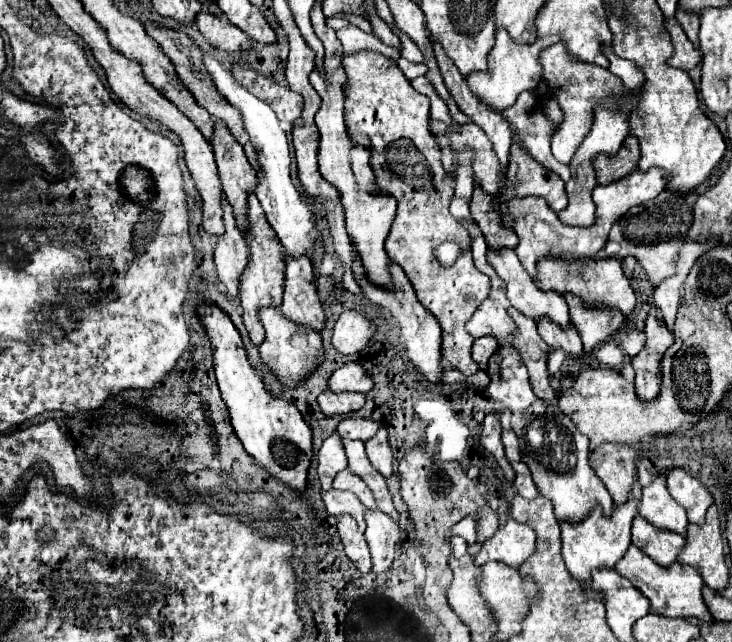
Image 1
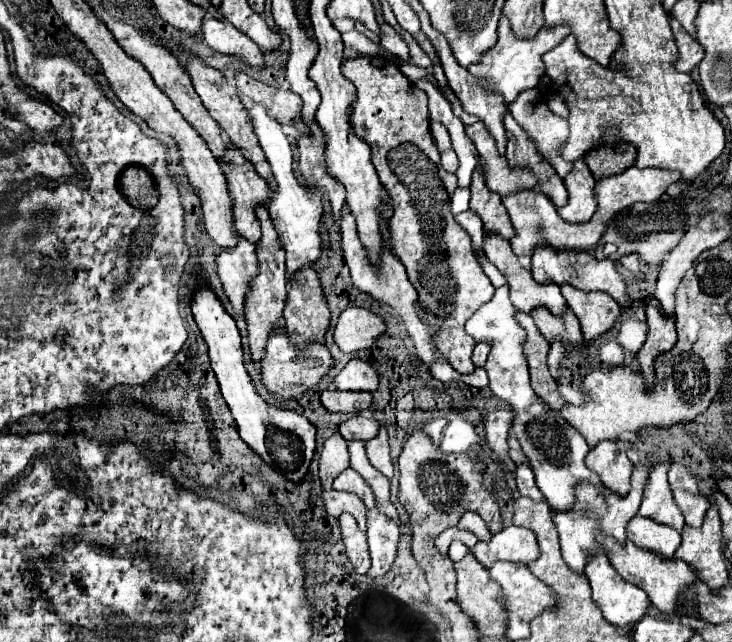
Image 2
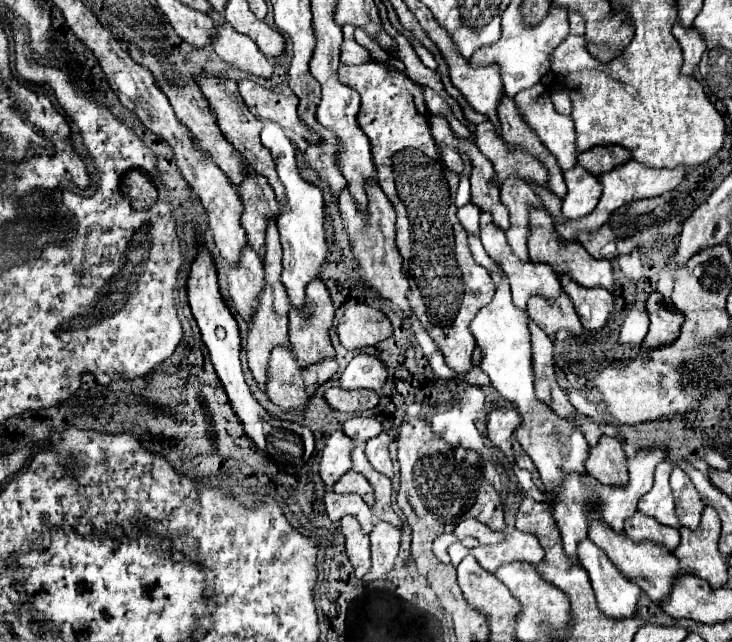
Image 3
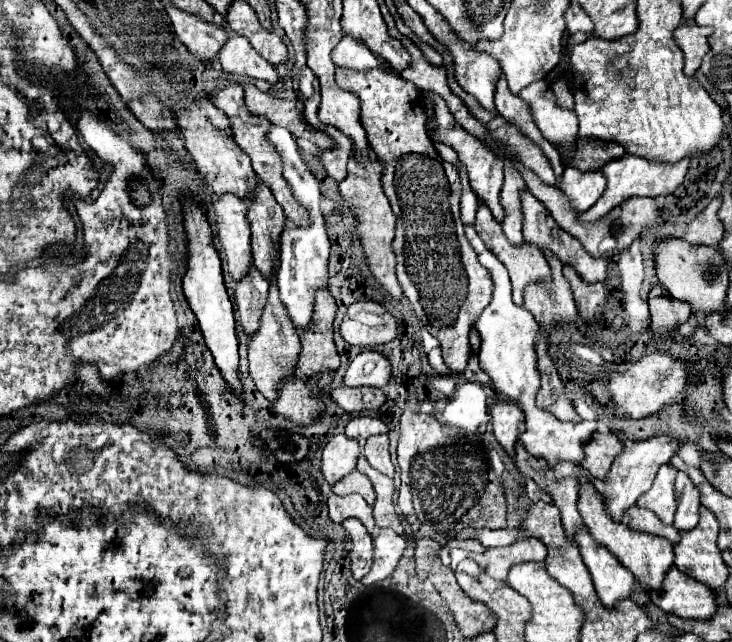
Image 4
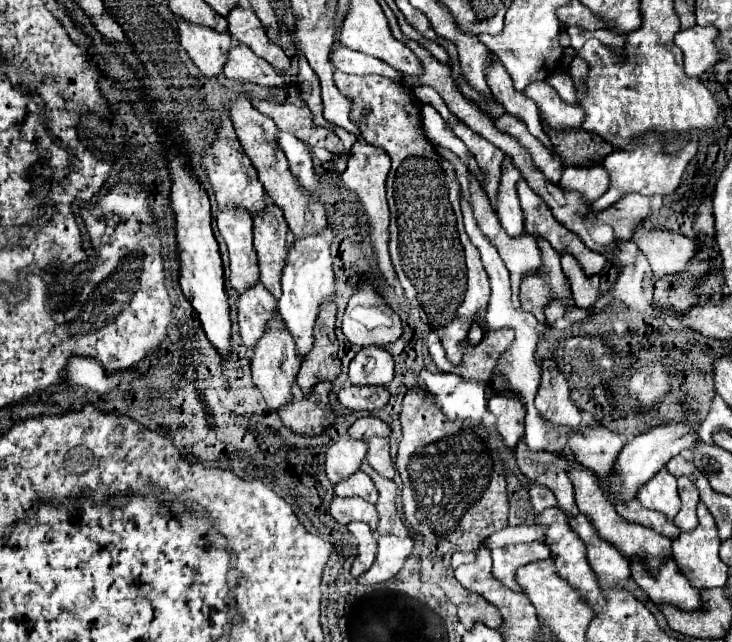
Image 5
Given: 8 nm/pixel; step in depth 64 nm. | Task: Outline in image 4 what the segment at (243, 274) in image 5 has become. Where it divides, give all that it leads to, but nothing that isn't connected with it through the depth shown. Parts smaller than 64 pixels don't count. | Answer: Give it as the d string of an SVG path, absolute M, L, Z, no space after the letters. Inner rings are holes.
M214 196L214 218L218 228L220 244L226 250L228 270L232 280L242 280L252 268L250 250L250 224L248 224L248 204L236 196Z

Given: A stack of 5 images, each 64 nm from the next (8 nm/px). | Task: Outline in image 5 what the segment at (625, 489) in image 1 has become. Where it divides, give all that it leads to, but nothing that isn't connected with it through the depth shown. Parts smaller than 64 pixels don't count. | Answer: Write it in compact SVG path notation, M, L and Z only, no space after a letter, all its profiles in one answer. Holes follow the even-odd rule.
M582 426L582 434L570 434L568 448L576 462L606 478L624 442L604 426Z

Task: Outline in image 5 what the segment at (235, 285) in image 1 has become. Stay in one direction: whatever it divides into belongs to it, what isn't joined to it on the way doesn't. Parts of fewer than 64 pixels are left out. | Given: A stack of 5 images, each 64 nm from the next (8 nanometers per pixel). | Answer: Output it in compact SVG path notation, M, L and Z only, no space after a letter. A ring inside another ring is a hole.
M258 282L238 298L238 326L242 342L254 350L256 342L264 336L268 322L278 314L276 298Z

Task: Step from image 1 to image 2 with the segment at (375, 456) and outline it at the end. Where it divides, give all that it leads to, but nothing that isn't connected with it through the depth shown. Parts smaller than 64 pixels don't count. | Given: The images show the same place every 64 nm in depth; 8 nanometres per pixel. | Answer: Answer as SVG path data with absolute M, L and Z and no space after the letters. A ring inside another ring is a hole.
M382 426L378 436L366 442L366 454L370 464L380 470L386 478L392 478L392 460L390 460L390 448L388 448L388 434Z

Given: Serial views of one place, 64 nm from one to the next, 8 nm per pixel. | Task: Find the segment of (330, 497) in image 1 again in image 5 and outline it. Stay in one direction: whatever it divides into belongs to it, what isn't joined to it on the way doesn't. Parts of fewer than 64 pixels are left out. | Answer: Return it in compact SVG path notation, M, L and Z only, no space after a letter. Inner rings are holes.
M336 496L330 504L330 514L338 524L350 522L366 522L374 532L378 524L378 512L374 504L368 504L360 498L340 498Z

